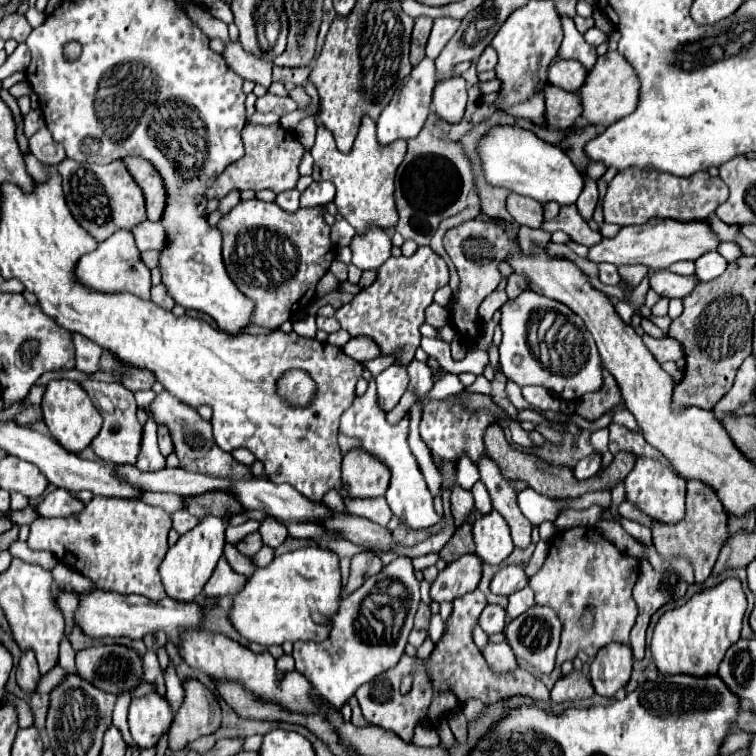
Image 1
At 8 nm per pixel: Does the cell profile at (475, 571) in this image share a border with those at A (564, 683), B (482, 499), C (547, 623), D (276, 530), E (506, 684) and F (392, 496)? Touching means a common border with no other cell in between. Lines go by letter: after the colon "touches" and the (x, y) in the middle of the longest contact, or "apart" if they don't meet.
A: apart
B: apart
C: apart
D: apart
E: touches (463, 594)
F: apart

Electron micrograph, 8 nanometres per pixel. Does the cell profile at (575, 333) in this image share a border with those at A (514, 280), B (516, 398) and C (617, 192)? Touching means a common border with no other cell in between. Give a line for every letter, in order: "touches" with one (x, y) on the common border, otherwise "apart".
A: touches (519, 294)
B: touches (515, 382)
C: apart

